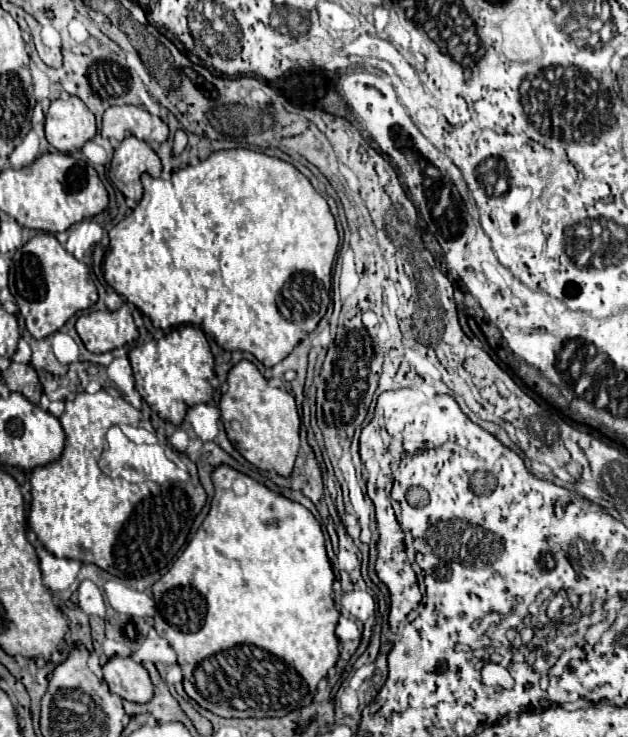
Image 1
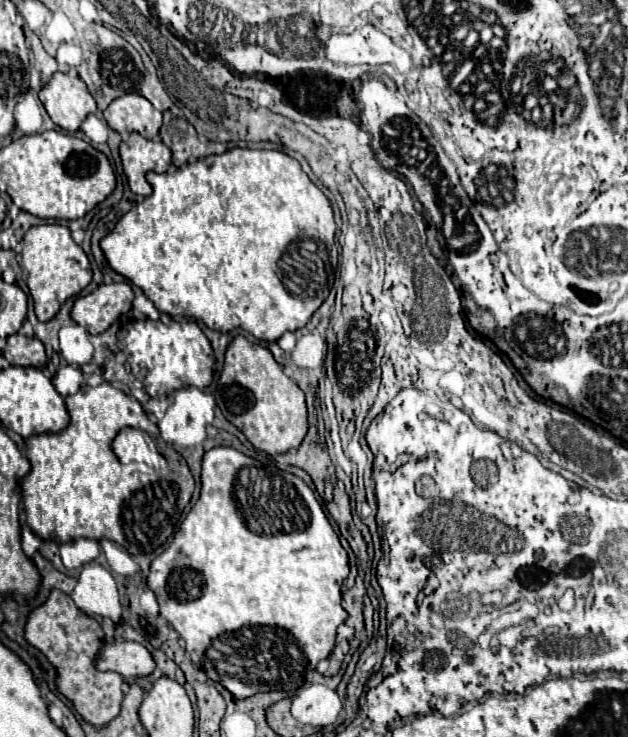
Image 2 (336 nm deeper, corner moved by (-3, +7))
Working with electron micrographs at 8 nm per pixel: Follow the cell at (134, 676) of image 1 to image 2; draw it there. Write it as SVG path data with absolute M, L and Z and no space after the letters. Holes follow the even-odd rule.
M114 642L104 646L96 658L98 670L112 670L126 680L144 678L154 672L154 660L150 652L138 642Z

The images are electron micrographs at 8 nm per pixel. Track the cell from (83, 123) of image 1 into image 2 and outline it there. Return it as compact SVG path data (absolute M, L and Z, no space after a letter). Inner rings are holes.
M56 72L42 88L40 100L56 126L66 132L76 132L84 118L96 112L96 102L80 78Z

